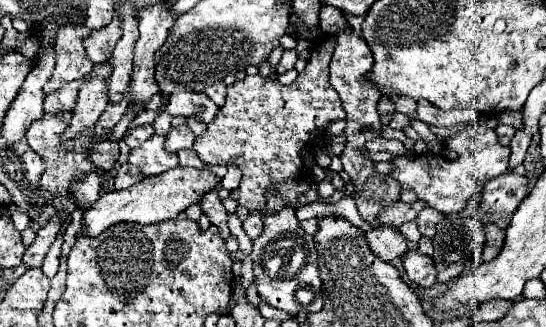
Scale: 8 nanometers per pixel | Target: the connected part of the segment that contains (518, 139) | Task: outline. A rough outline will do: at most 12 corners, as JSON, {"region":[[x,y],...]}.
{"region":[[520,127],[510,143],[512,161],[508,171],[524,161],[530,135]]}

